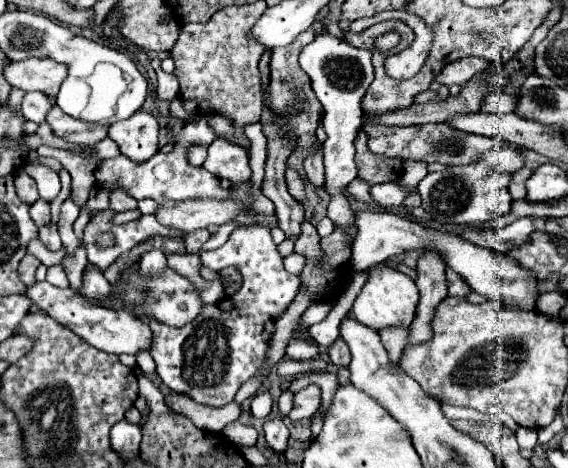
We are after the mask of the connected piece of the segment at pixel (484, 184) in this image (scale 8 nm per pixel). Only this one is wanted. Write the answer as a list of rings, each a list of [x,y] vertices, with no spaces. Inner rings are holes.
[[[507,142],[501,148],[487,152],[477,164],[453,166],[445,172],[427,174],[419,184],[417,192],[421,194],[421,208],[435,222],[453,222],[453,224],[481,224],[495,220],[503,214],[509,214],[513,198],[509,196],[509,174],[523,166],[523,154],[517,148],[511,148]]]

